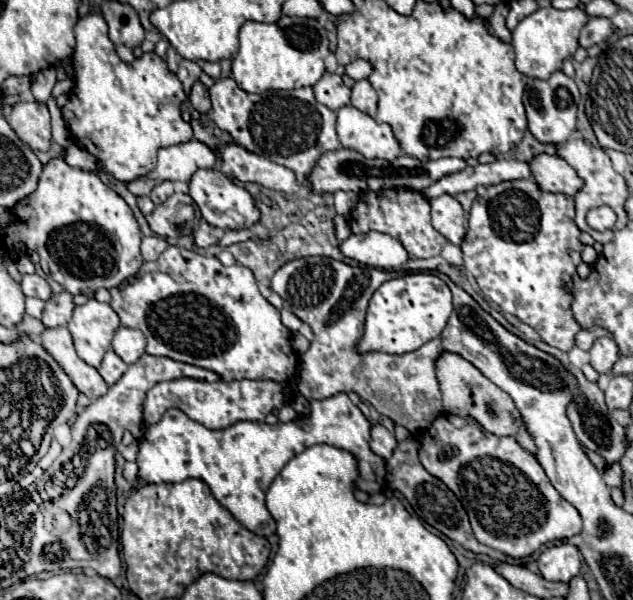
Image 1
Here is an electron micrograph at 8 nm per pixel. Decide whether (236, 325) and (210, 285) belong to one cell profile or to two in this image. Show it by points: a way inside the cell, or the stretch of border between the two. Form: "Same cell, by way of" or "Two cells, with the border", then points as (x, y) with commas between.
Same cell, by way of (238, 321)

